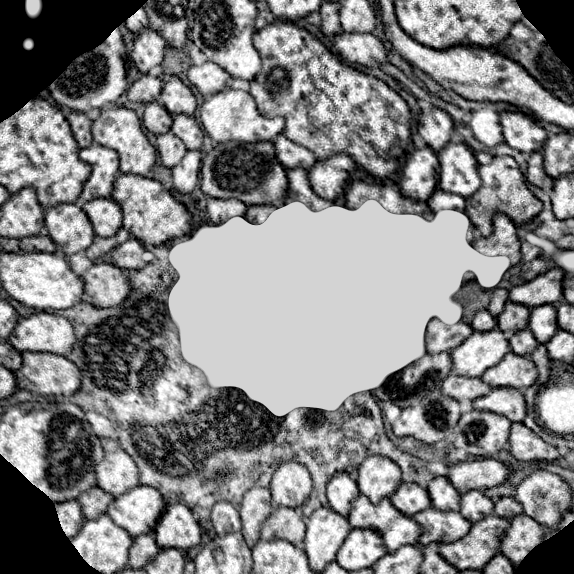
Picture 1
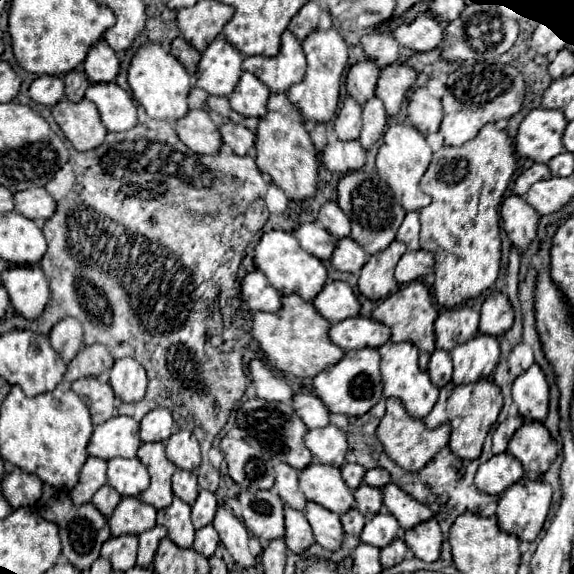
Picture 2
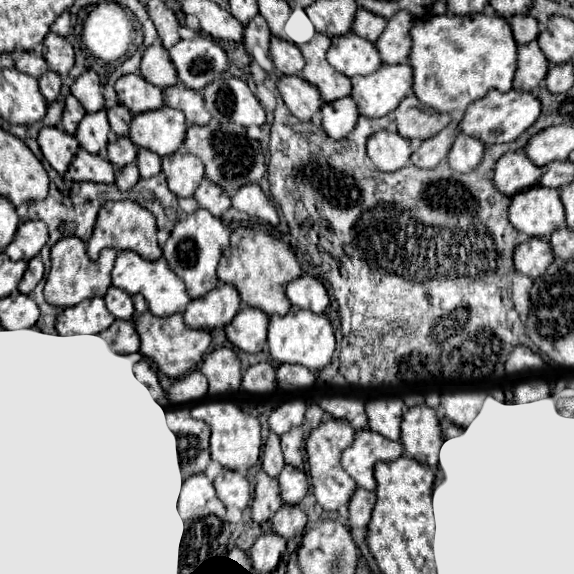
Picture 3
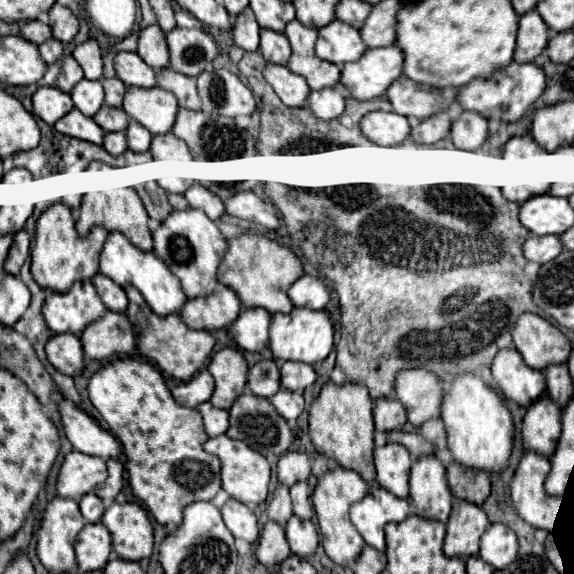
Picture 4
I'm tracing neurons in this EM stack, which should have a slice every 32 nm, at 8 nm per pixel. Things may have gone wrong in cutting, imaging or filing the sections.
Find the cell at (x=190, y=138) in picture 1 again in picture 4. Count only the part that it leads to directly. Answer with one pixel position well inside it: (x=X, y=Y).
(x=280, y=510)

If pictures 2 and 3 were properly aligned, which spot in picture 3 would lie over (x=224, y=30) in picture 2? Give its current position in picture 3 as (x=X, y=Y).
(x=433, y=474)

